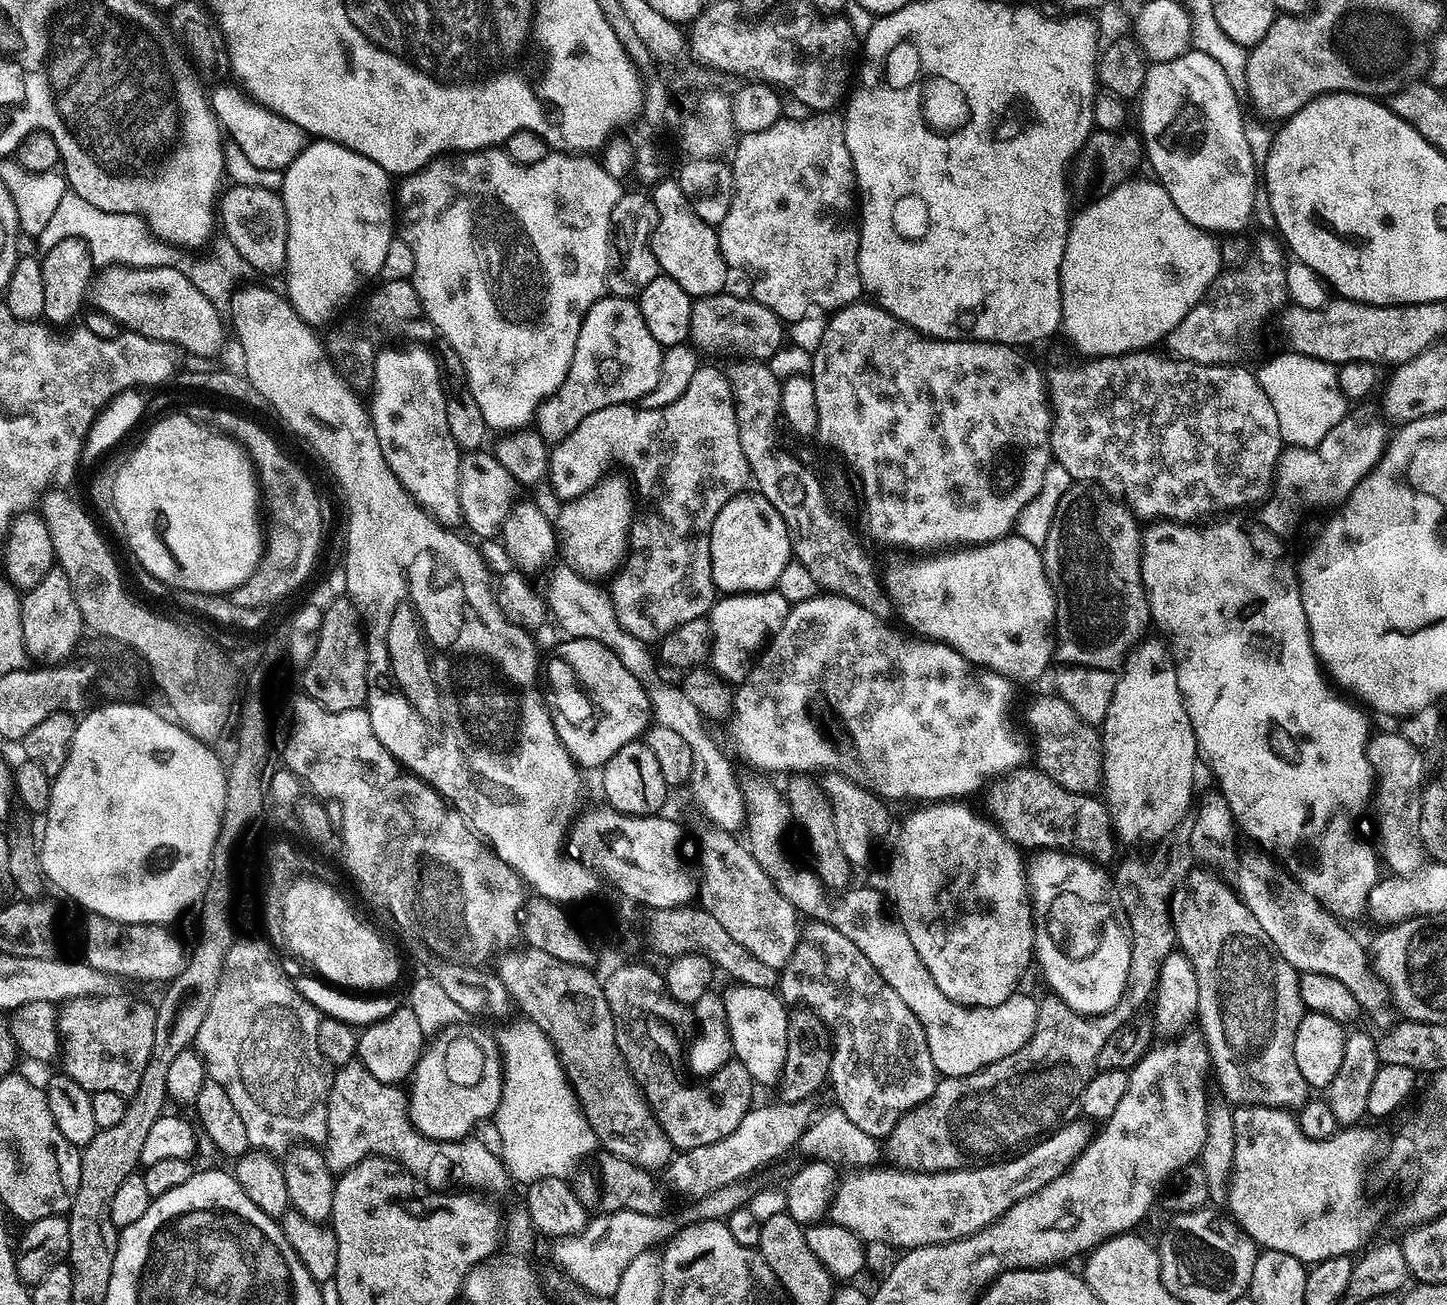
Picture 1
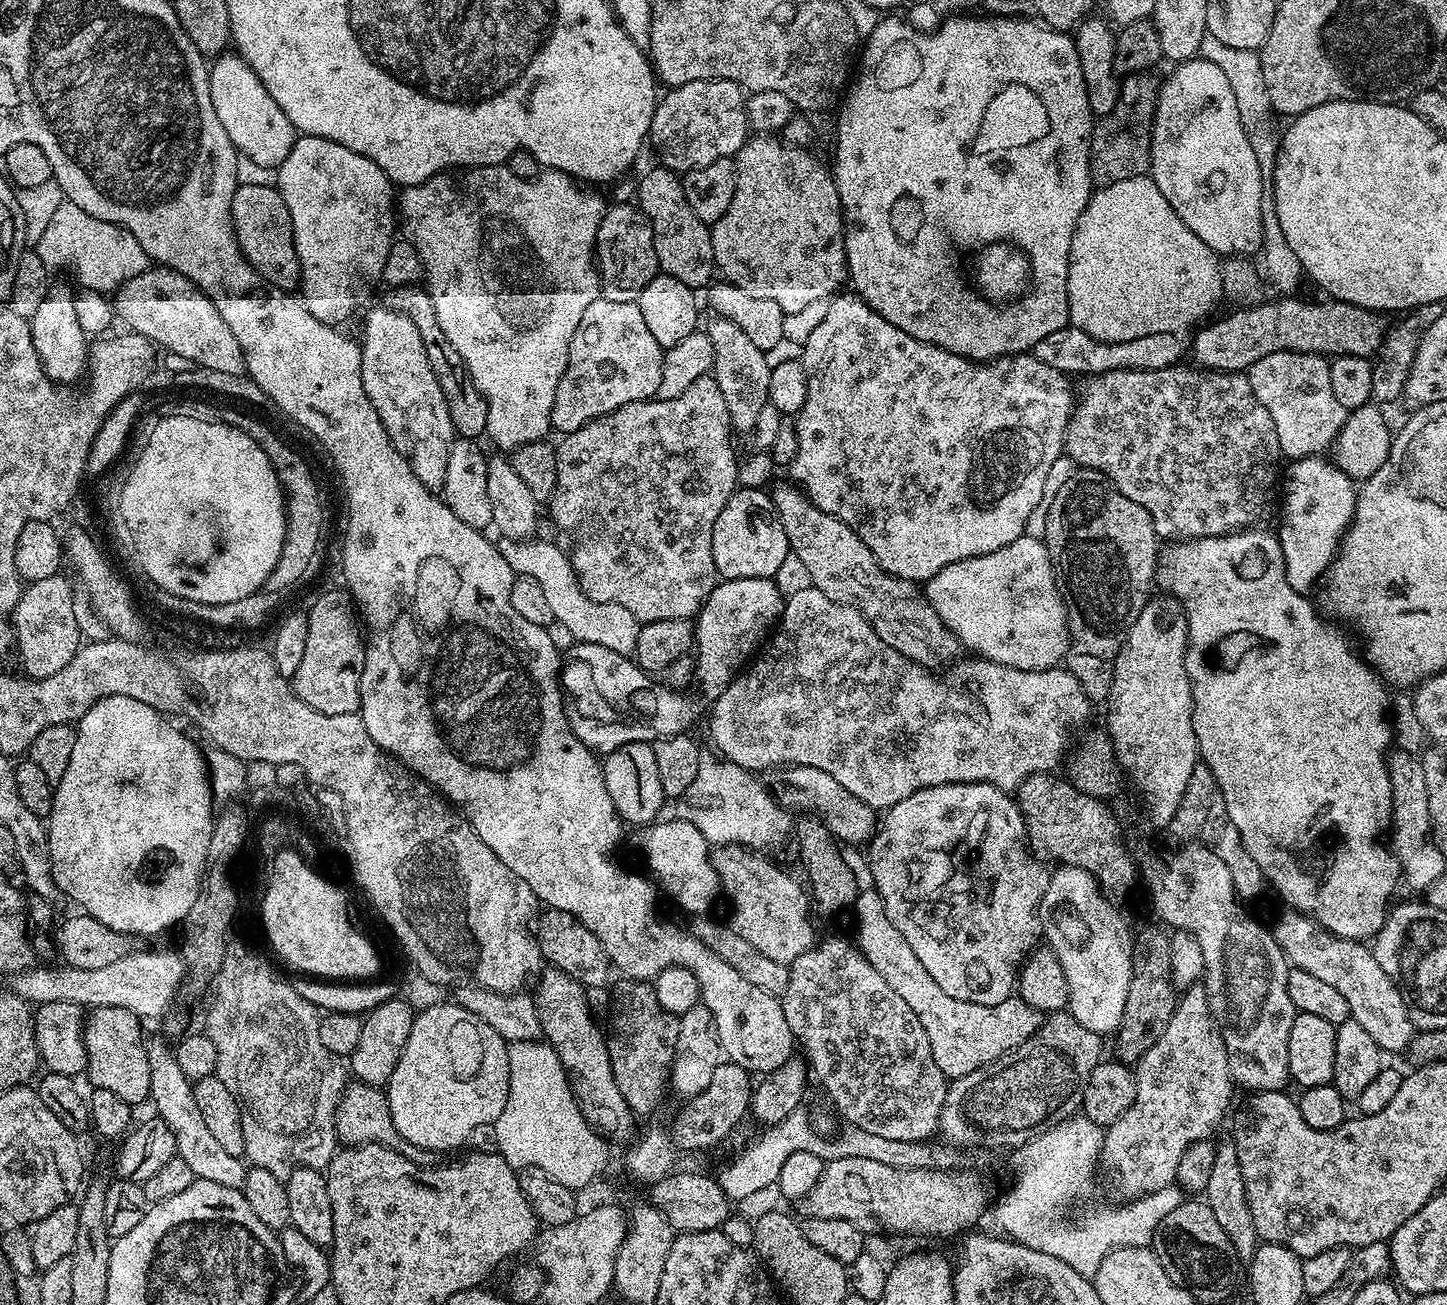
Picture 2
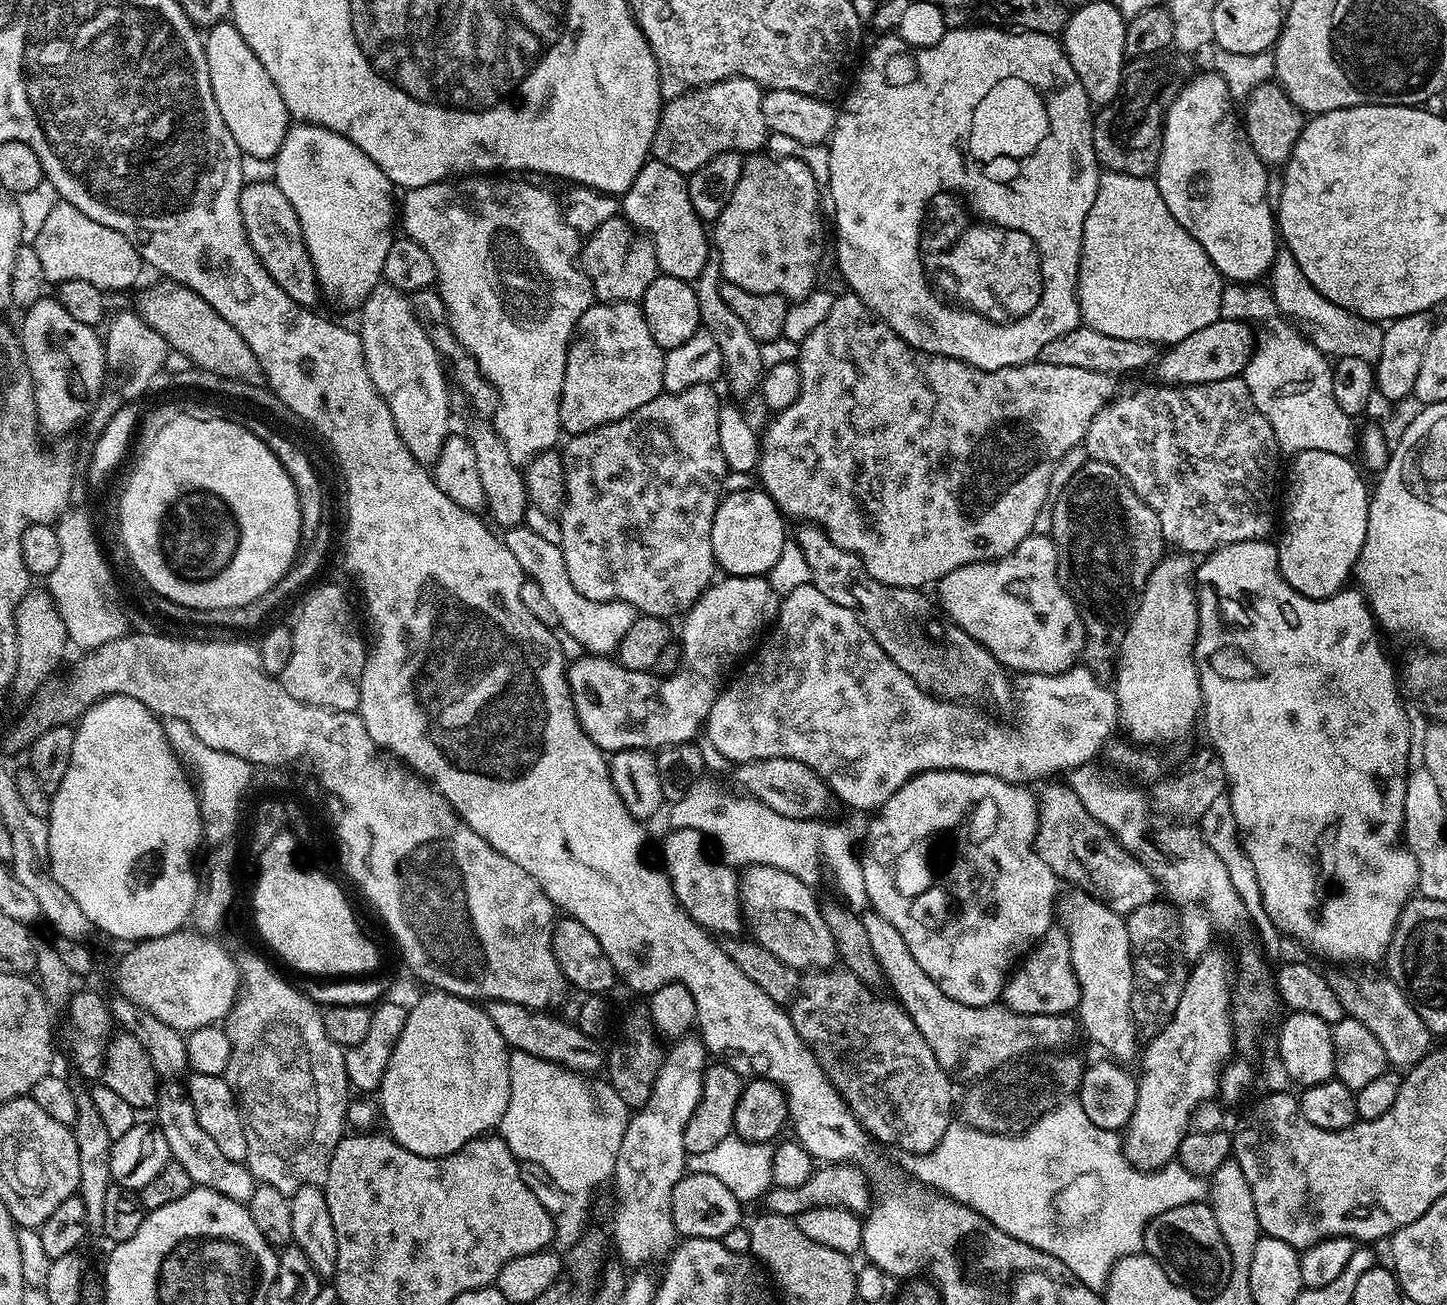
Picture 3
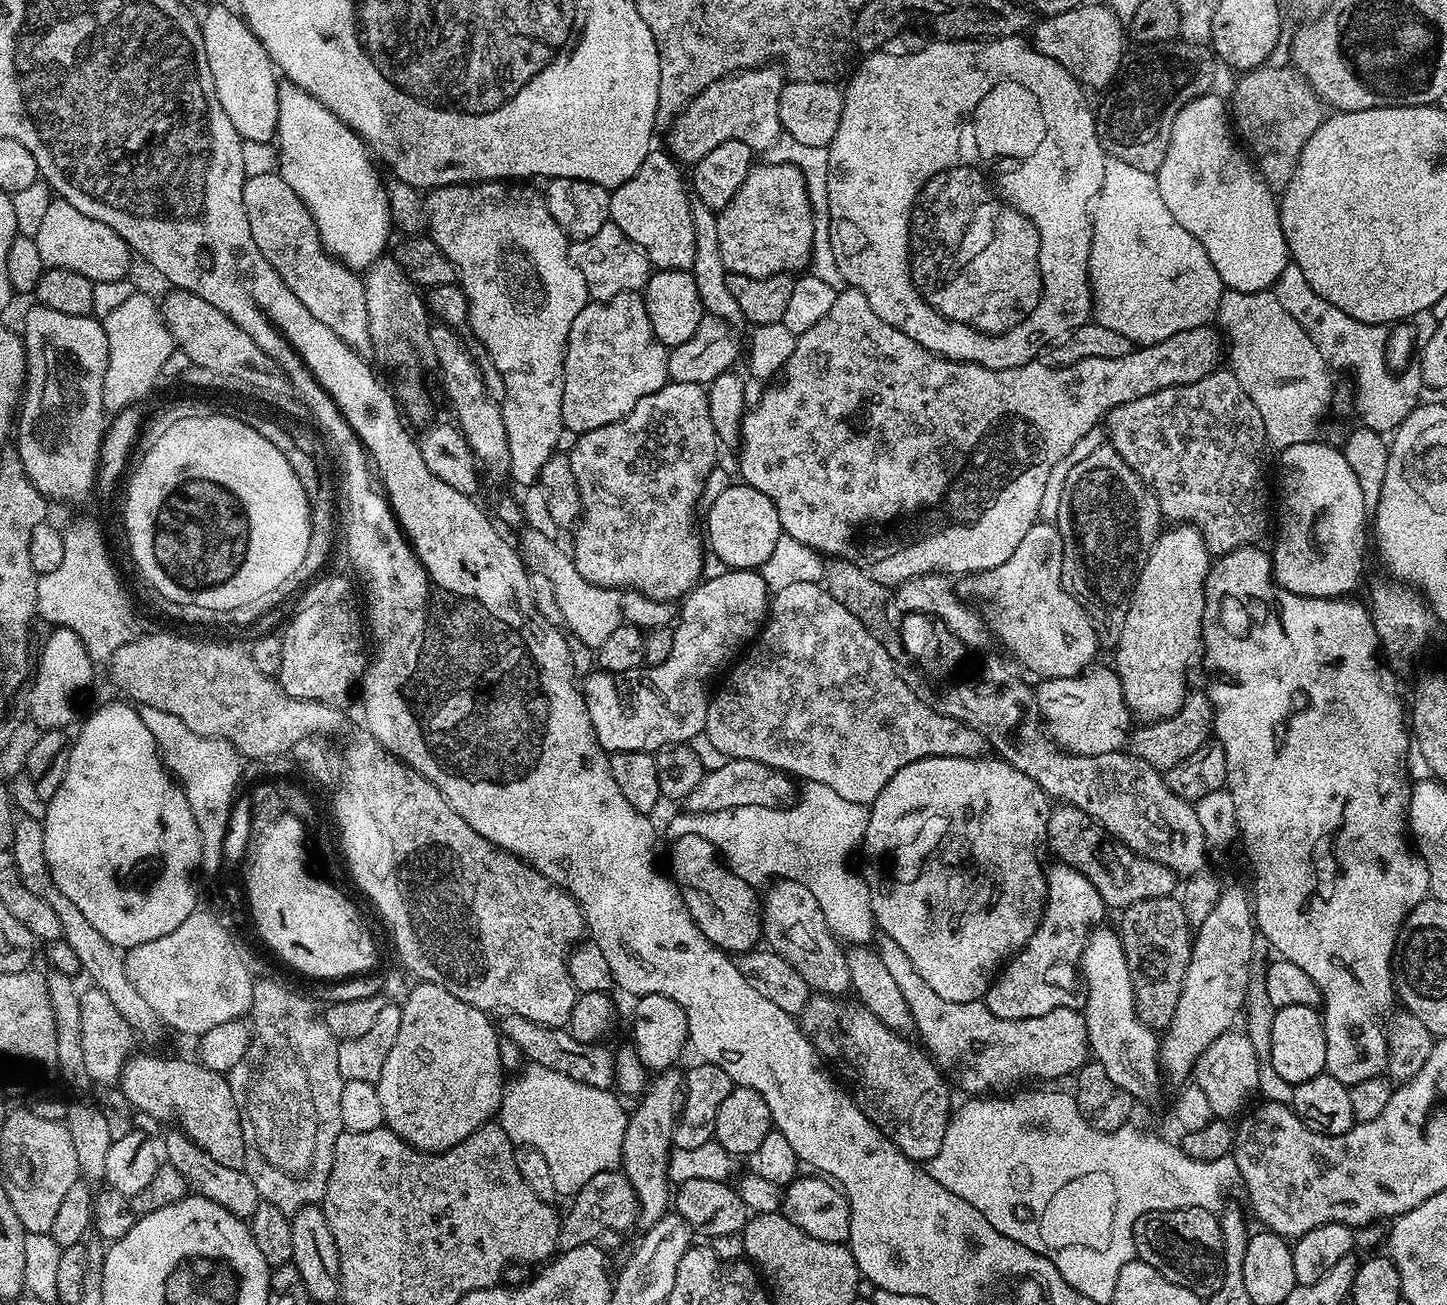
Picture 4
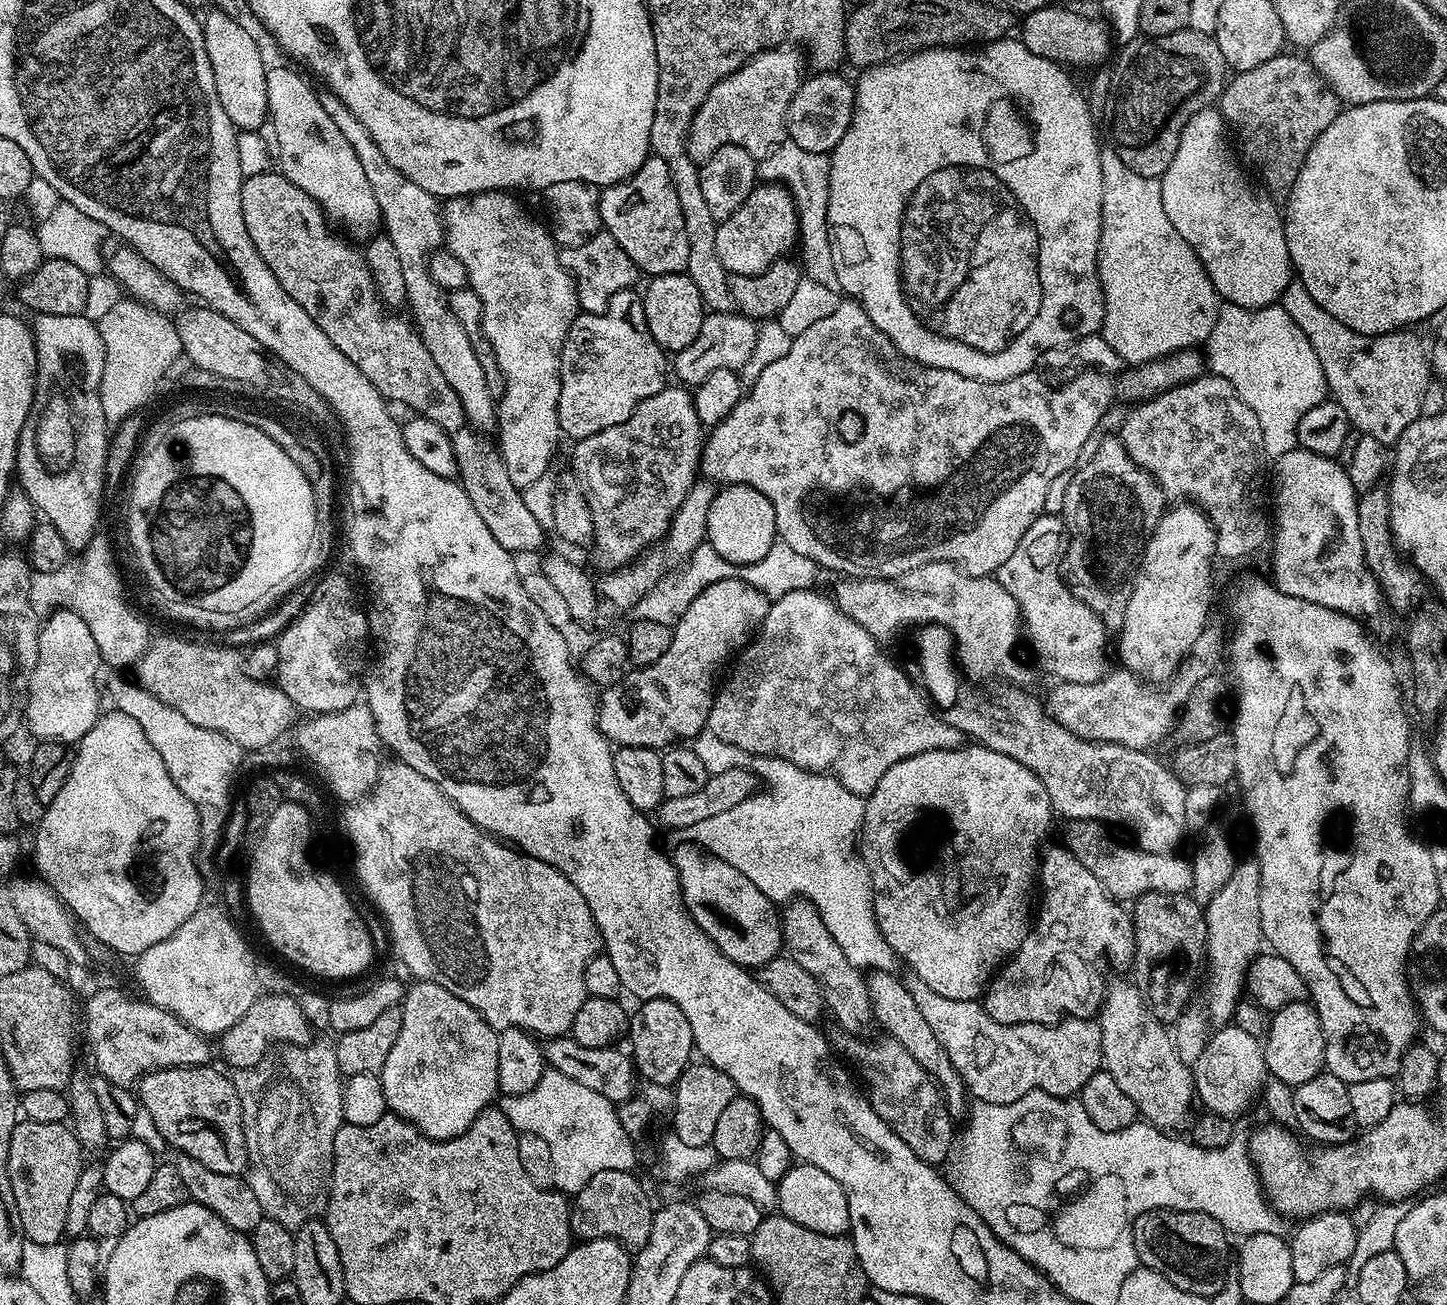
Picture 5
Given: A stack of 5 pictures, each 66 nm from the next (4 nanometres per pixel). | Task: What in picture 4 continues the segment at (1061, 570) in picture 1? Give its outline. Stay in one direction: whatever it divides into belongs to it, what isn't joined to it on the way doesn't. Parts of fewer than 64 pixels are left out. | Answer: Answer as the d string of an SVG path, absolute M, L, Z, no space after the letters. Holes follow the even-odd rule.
M1110 446L1094 450L1086 462L1078 462L1062 486L1062 503L1054 521L1062 534L1062 574L1060 581L1079 604L1084 607L1096 631L1096 642L1101 649L1115 649L1130 610L1136 578L1140 575L1146 549L1156 543L1162 531L1162 517L1156 495L1138 478L1126 462Z

